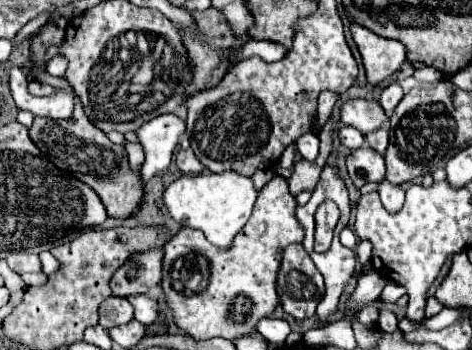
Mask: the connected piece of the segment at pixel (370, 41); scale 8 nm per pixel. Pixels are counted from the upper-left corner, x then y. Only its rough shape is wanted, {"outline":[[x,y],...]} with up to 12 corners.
{"outline":[[359,24],[351,34],[369,84],[383,82],[405,62],[401,42]]}

